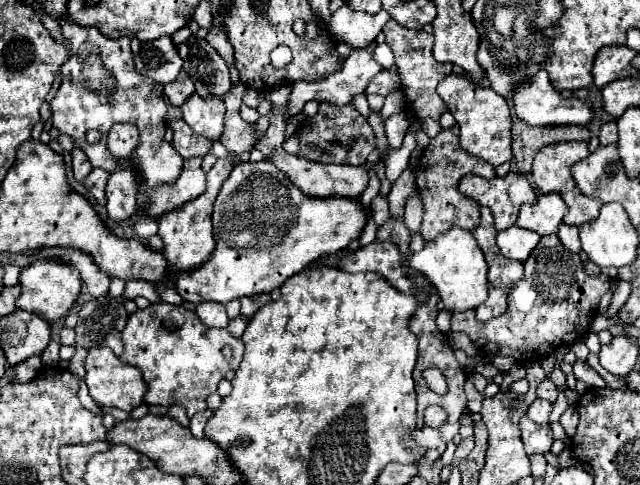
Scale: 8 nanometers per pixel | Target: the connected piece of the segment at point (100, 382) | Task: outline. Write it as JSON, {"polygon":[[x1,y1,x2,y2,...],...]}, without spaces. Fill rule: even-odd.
{"polygon":[[96,347,96,349,88,351,86,385,90,389,92,399,104,407,118,407,118,409,130,413,134,407,144,403,146,381,142,379,140,371,128,363,122,363,108,347]]}

